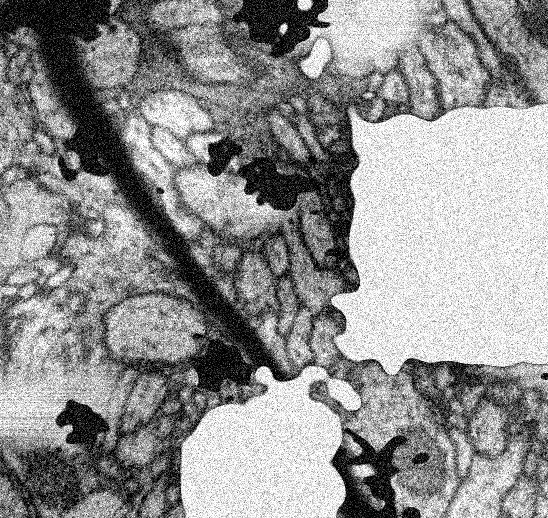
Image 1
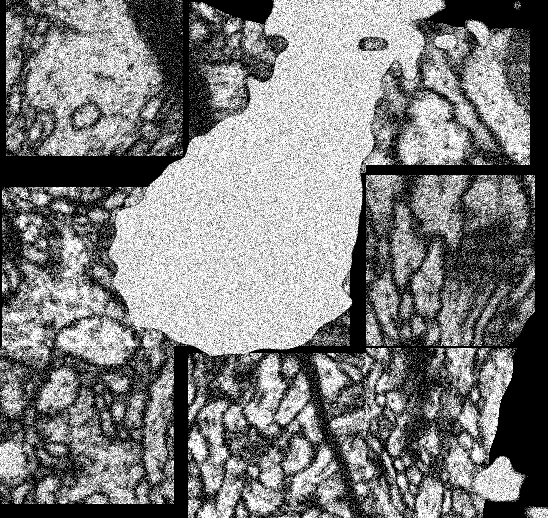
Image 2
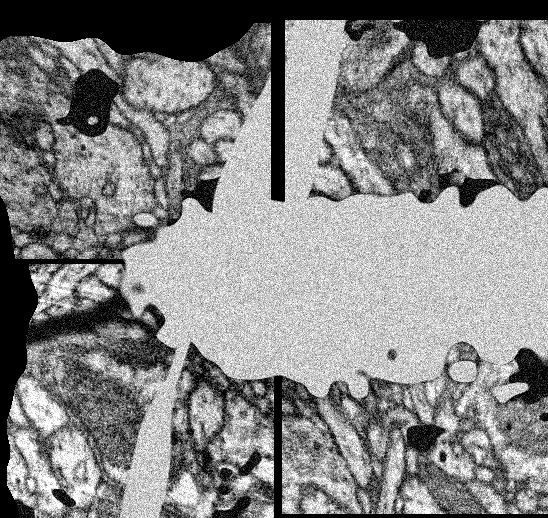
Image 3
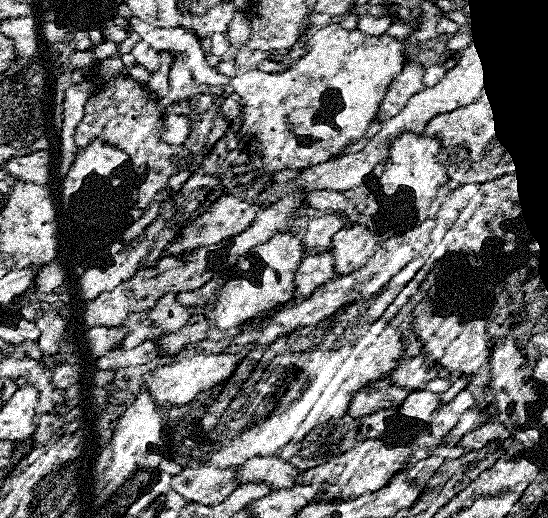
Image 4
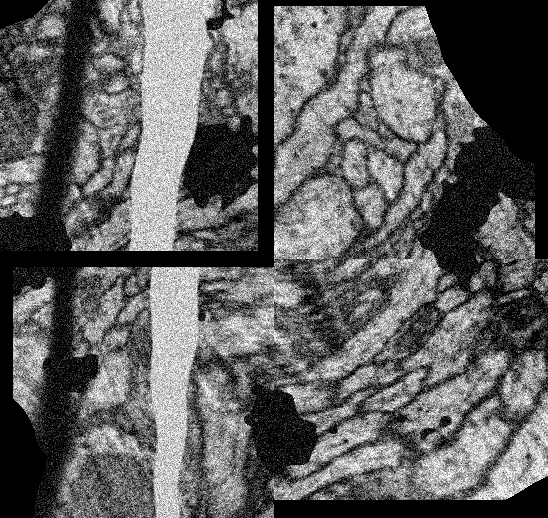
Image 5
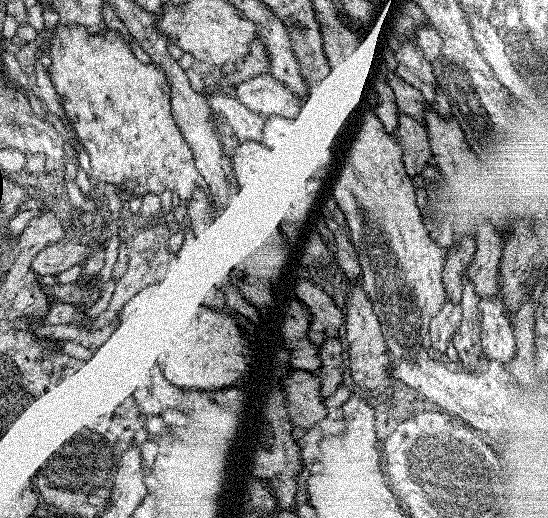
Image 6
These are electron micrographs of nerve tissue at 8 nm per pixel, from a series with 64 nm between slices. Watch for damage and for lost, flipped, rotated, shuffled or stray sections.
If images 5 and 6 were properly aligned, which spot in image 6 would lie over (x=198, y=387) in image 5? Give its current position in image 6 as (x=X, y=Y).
(x=388, y=368)

